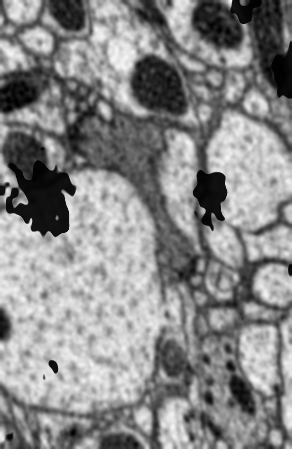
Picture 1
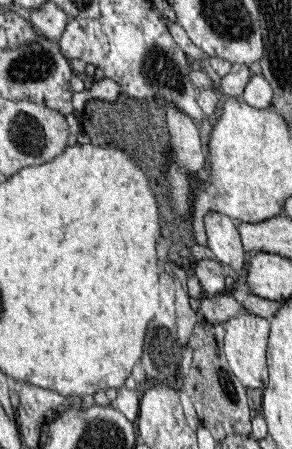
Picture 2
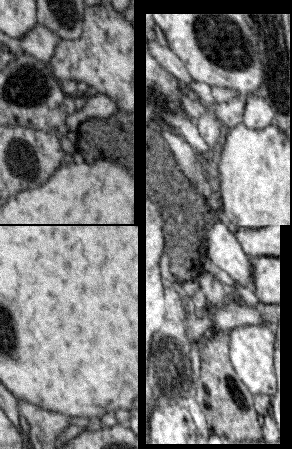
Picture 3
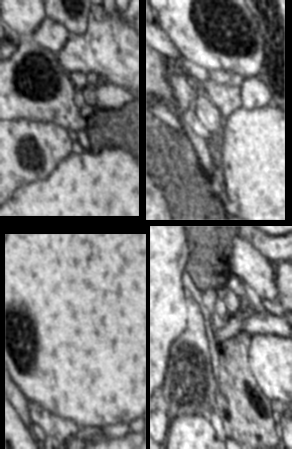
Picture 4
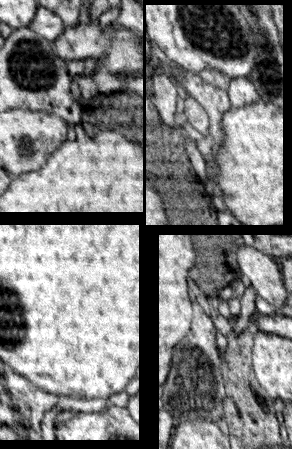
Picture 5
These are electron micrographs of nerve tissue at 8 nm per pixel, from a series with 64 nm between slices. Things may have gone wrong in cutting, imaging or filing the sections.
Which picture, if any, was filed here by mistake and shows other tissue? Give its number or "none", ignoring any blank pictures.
none

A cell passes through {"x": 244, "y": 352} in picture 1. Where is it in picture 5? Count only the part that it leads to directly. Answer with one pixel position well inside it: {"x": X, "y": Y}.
{"x": 275, "y": 361}

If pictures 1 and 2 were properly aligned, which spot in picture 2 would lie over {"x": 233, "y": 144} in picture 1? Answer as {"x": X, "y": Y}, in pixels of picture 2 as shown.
{"x": 231, "y": 133}

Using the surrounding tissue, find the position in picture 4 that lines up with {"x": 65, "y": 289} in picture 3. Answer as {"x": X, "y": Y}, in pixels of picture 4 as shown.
{"x": 79, "y": 297}

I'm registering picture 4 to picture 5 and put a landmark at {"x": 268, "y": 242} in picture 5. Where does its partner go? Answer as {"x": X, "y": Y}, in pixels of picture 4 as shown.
{"x": 270, "y": 244}

